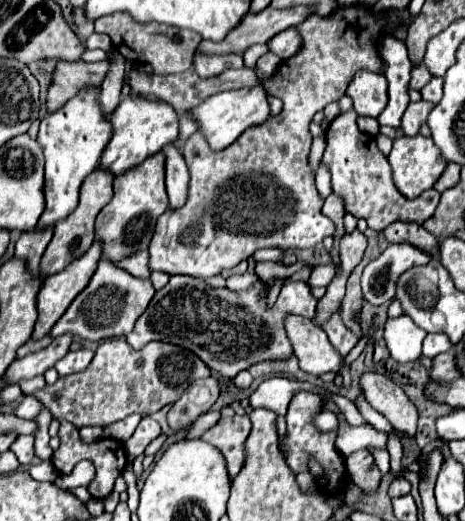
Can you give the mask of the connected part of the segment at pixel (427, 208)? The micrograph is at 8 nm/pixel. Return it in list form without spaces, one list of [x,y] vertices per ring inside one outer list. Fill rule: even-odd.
[[[356,111],[342,113],[326,129],[326,151],[322,165],[332,175],[332,193],[344,199],[344,207],[348,213],[364,217],[368,221],[368,227],[374,231],[382,231],[386,225],[400,217],[404,217],[404,221],[424,223],[434,213],[440,201],[440,193],[436,189],[428,189],[416,199],[400,195],[400,191],[392,183],[388,159],[380,153],[376,145],[376,137],[362,133],[356,125],[356,117]]]

